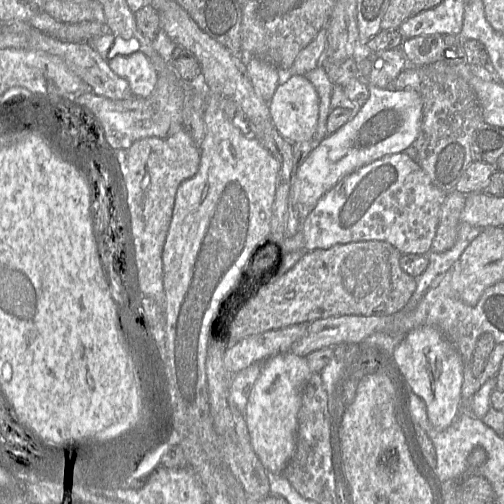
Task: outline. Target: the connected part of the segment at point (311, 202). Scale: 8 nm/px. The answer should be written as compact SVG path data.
M369 87L369 98L358 113L336 132L326 135L295 174L293 170L292 200L304 209L312 209L346 175L377 159L402 153L418 137L422 112L422 98L414 90Z

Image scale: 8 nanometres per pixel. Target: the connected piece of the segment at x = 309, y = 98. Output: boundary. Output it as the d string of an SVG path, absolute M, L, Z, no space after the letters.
M283 75L285 77L278 85L269 102L271 120L280 135L291 144L302 141L312 141L317 129L319 117L319 96L313 84L304 75Z

